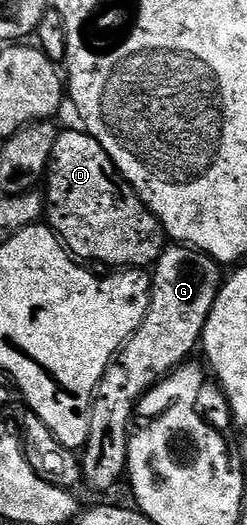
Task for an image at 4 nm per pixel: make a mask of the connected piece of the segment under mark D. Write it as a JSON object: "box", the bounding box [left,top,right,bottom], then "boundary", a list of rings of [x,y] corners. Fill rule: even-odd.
{"box":[43,130,167,270],"boundary":[[[84,130],[58,131],[55,150],[51,150],[49,169],[45,171],[43,195],[43,216],[48,227],[56,232],[62,244],[78,261],[98,260],[101,264],[110,264],[110,269],[113,270],[145,270],[156,264],[167,247],[165,229],[157,221],[157,215],[138,198],[137,192],[121,177],[107,150],[103,150],[98,140]]]}

